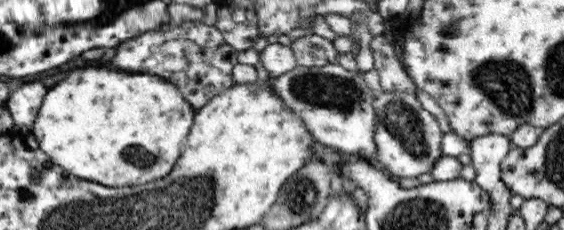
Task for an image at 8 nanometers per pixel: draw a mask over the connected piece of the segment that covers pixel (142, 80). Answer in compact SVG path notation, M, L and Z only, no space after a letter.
M81 69L51 89L31 129L40 150L70 175L105 187L137 187L168 175L195 121L195 108L177 87L153 75Z

